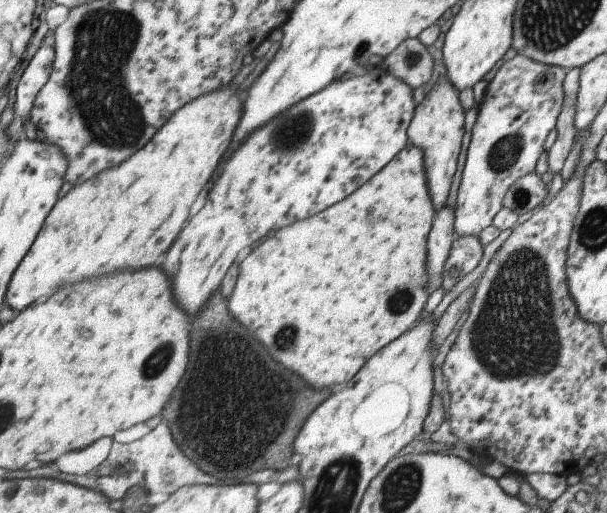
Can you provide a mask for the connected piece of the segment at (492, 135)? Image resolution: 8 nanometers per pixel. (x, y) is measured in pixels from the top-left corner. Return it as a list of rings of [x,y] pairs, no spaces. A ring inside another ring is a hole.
[[[518,53],[509,61],[505,61],[488,83],[471,131],[461,185],[455,201],[456,235],[479,235],[483,229],[491,226],[493,217],[503,209],[503,197],[507,195],[509,187],[521,177],[535,172],[539,156],[545,152],[543,149],[545,140],[555,129],[563,107],[563,80],[566,72],[566,68],[539,63]]]

